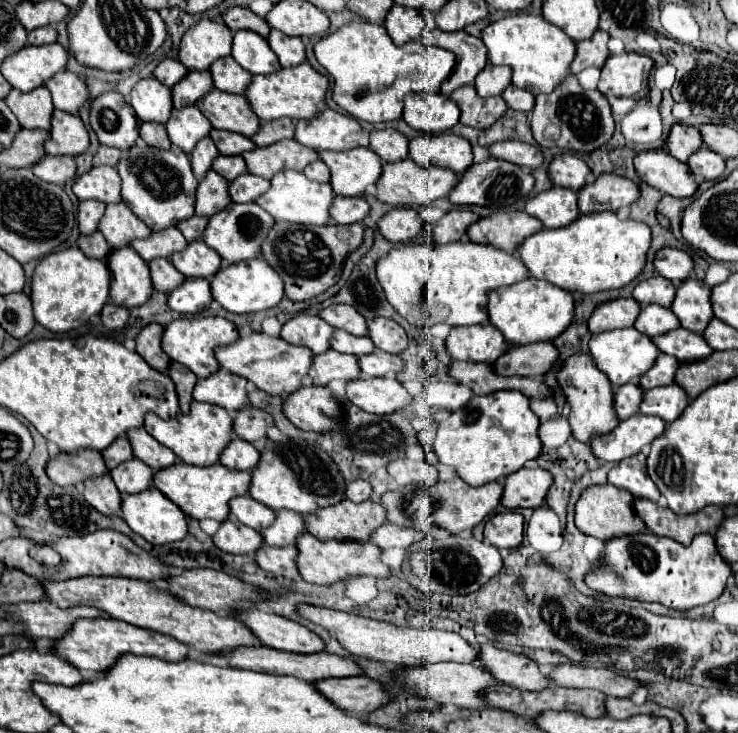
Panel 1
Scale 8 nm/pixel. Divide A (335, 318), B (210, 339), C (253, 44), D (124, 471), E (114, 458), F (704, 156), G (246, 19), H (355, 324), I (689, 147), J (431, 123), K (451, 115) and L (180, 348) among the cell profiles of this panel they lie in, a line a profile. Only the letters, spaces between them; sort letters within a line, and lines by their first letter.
A H
B L
C
D
E
F
G
I
J K

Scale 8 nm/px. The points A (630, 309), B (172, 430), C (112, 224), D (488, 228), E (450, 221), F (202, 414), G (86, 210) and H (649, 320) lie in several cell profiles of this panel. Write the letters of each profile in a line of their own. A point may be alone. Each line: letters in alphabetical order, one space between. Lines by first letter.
A
B F
C
D
E
G
H

